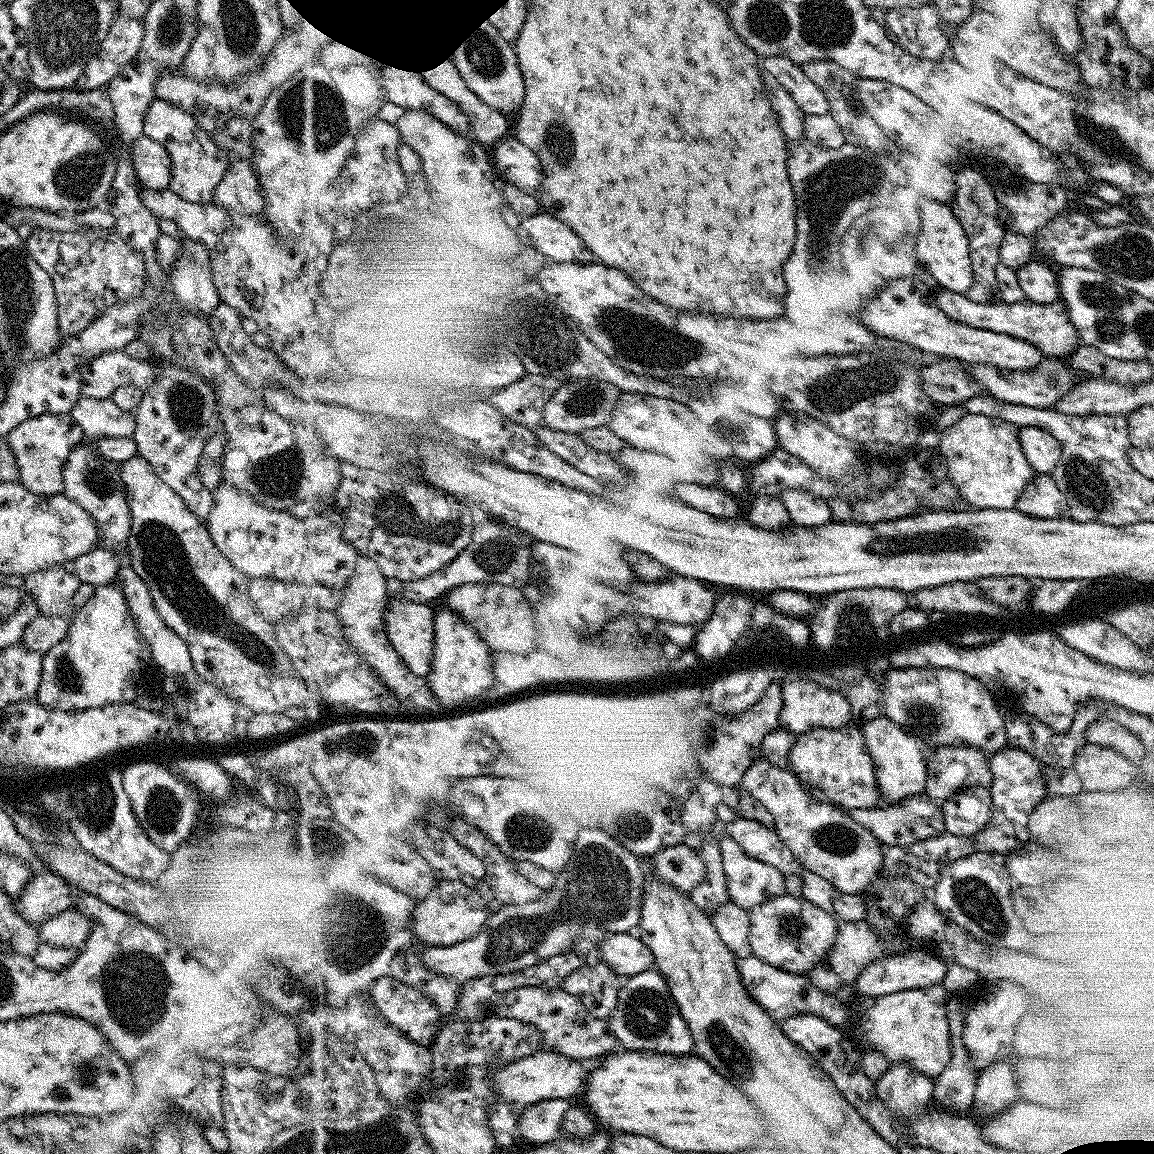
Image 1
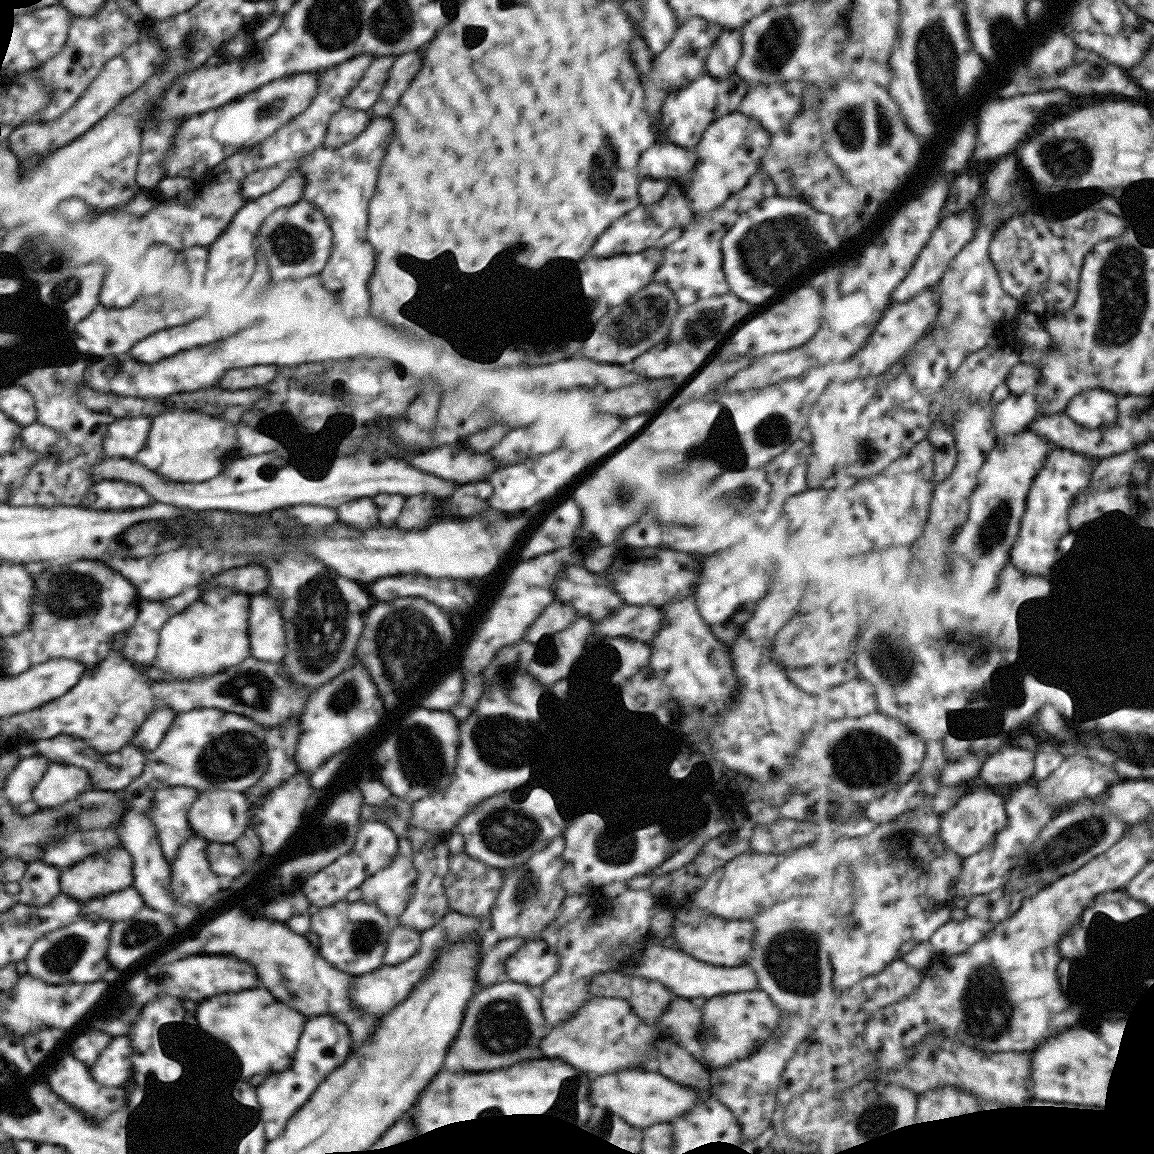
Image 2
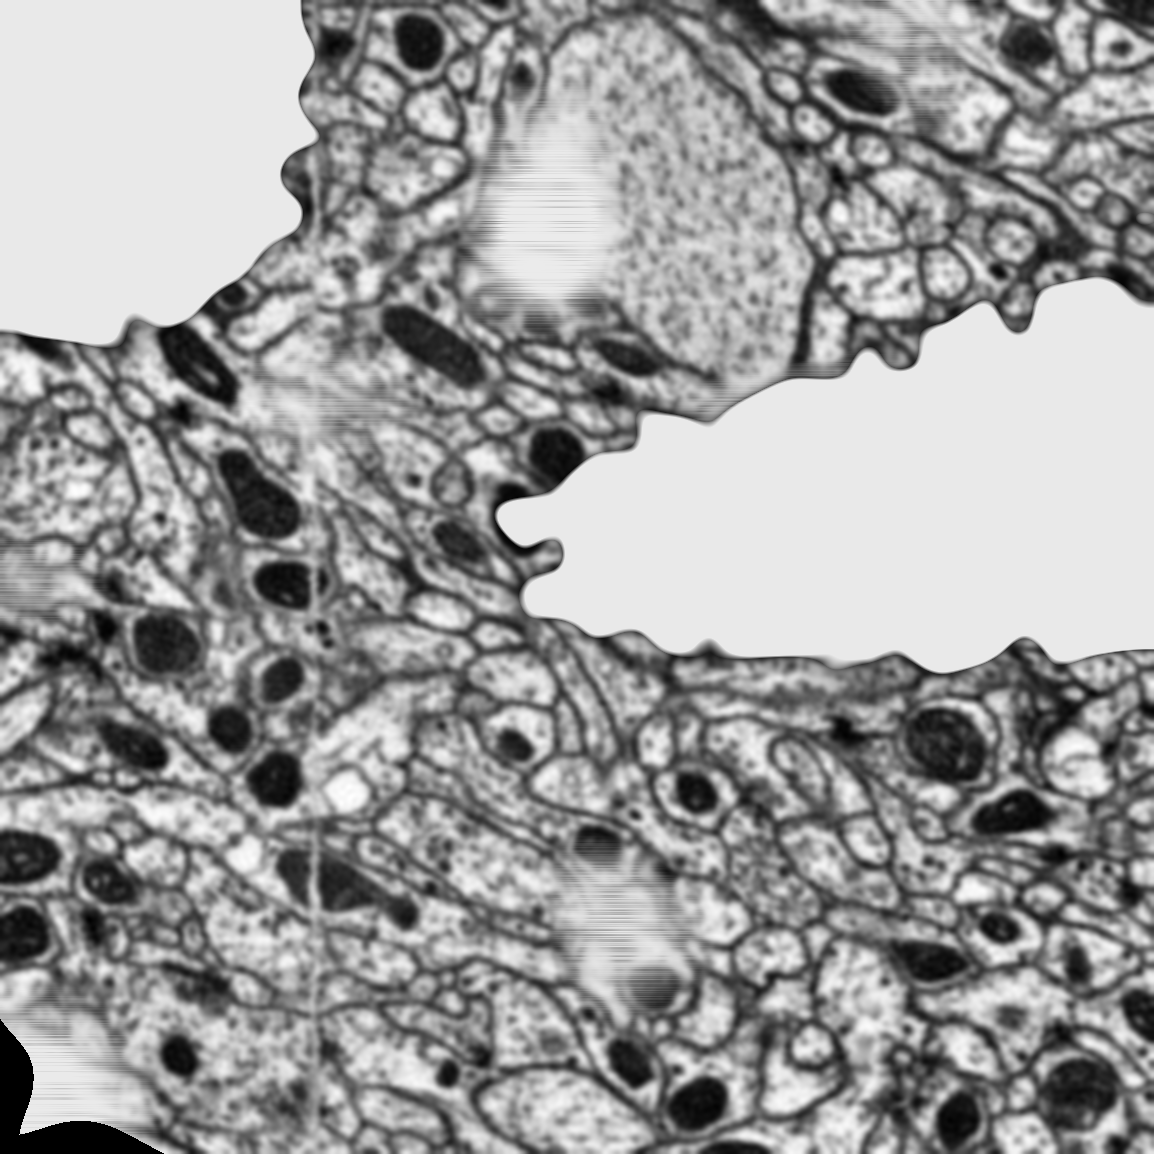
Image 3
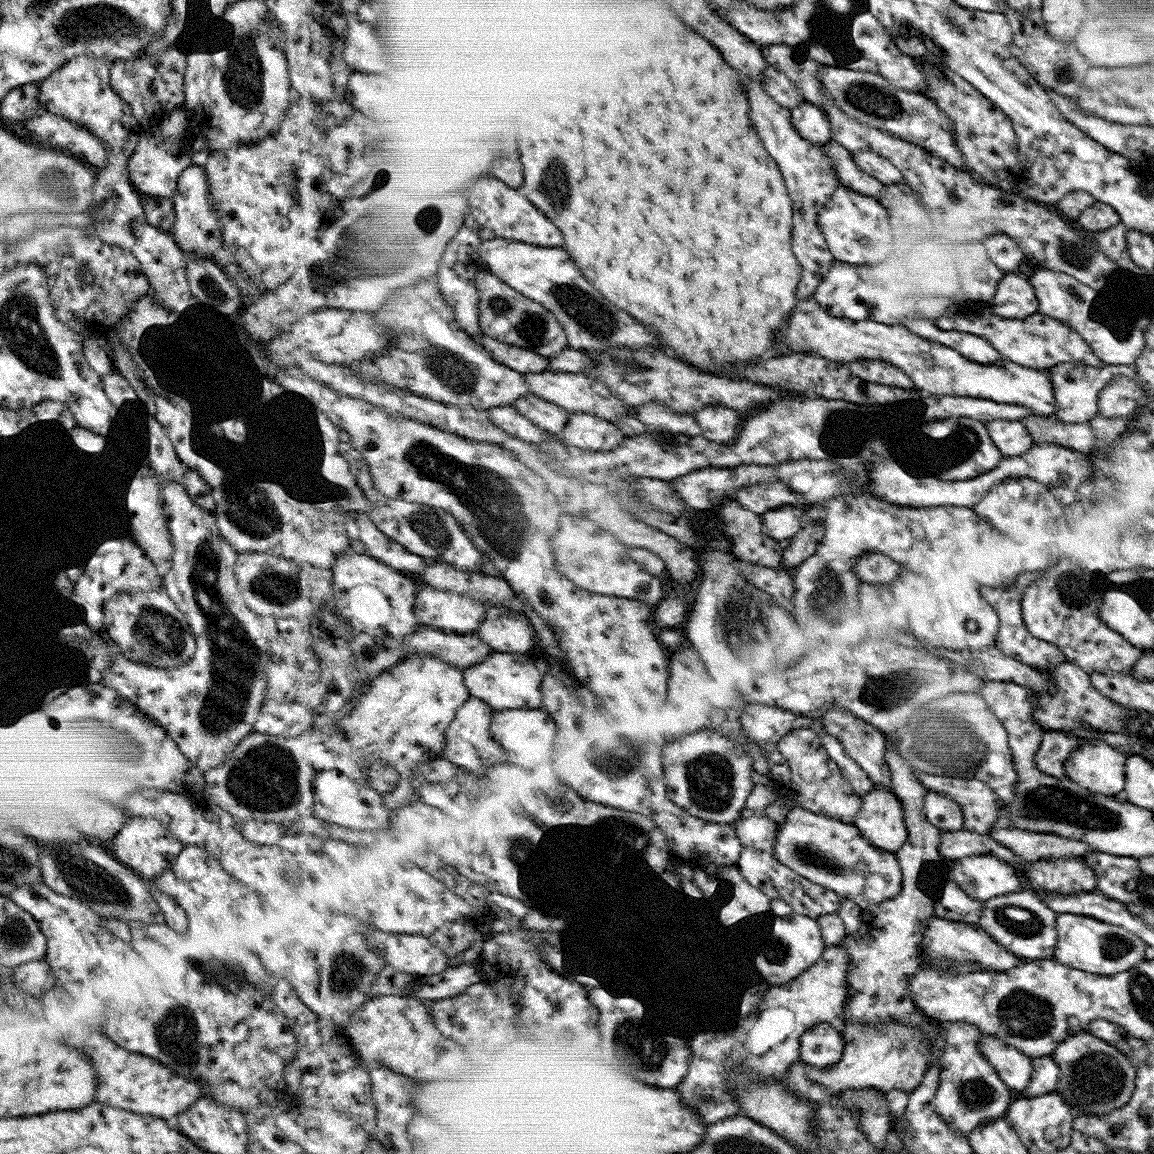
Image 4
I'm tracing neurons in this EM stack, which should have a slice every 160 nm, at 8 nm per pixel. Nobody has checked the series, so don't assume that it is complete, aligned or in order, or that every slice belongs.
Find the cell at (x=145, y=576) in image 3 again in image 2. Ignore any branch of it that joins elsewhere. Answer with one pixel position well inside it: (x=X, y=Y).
(x=1037, y=550)

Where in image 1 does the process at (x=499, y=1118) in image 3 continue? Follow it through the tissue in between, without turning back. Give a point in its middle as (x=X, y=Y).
(x=684, y=1103)

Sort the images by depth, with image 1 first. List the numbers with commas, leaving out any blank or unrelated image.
1, 2, 4, 3

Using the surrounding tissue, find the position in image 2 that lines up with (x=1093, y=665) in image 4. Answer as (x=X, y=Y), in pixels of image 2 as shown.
(x=67, y=672)

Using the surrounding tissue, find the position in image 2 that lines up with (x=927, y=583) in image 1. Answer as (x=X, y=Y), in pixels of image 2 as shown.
(x=239, y=569)

